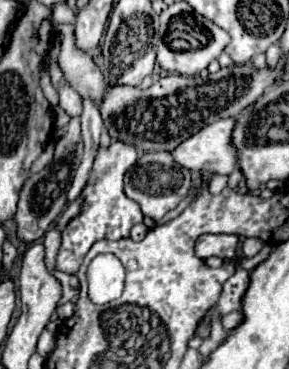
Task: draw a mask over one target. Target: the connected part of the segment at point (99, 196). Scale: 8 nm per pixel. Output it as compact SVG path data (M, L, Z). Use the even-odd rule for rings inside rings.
M114 143L108 149L100 147L98 157L94 161L94 169L90 175L90 181L86 185L86 189L82 191L84 197L84 205L78 217L74 217L66 229L62 231L62 247L58 253L58 265L56 269L62 273L70 273L76 275L84 255L90 251L90 247L100 241L100 239L126 239L130 237L130 229L136 223L142 223L142 211L138 209L138 203L130 201L124 195L124 175L130 169L130 165L134 165L134 161L138 159L138 153L132 145L122 145L122 143Z

